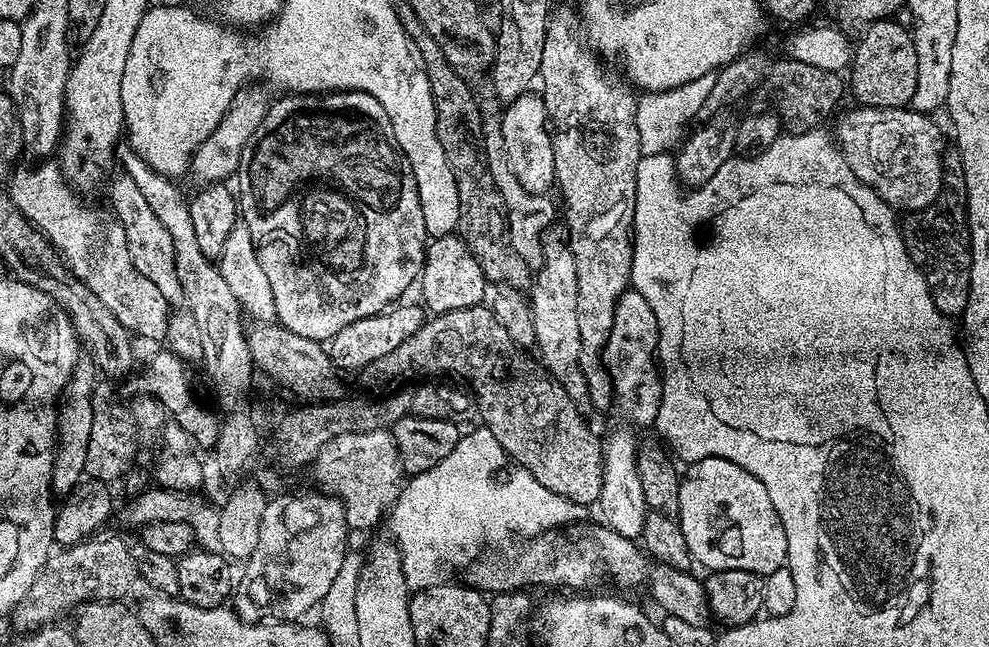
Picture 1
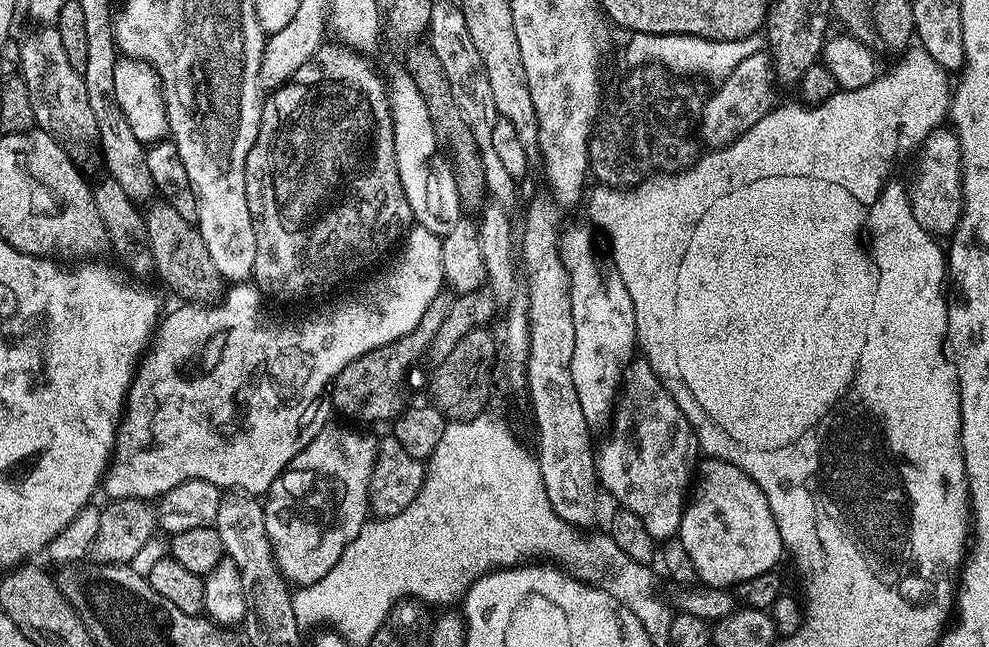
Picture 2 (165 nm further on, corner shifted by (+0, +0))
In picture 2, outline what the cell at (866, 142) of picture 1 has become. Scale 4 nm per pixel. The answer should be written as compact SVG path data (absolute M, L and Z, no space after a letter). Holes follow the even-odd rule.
M944 126L937 128L925 137L916 154L916 169L912 172L912 184L907 185L912 213L914 218L918 218L918 226L922 226L937 238L943 238L944 235L947 237L956 231L960 222L960 211L964 205L960 185L960 143L955 131Z

